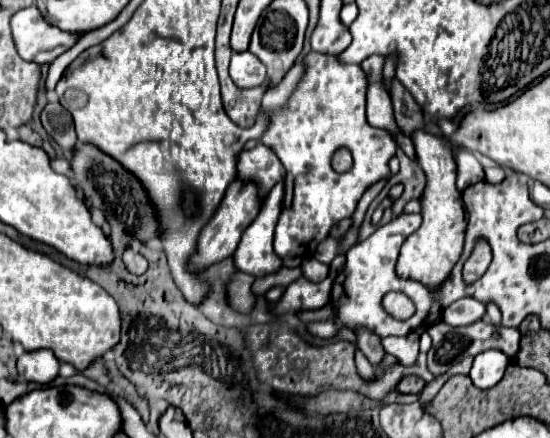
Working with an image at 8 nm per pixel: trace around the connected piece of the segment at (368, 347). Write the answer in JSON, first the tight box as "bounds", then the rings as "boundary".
{"bounds":[354,330,386,366],"boundary":[[[362,330],[356,332],[356,344],[354,346],[356,346],[356,350],[364,352],[374,366],[378,366],[382,362],[382,358],[386,356],[382,346],[380,346],[380,338],[370,336],[368,332],[362,332]]]}

